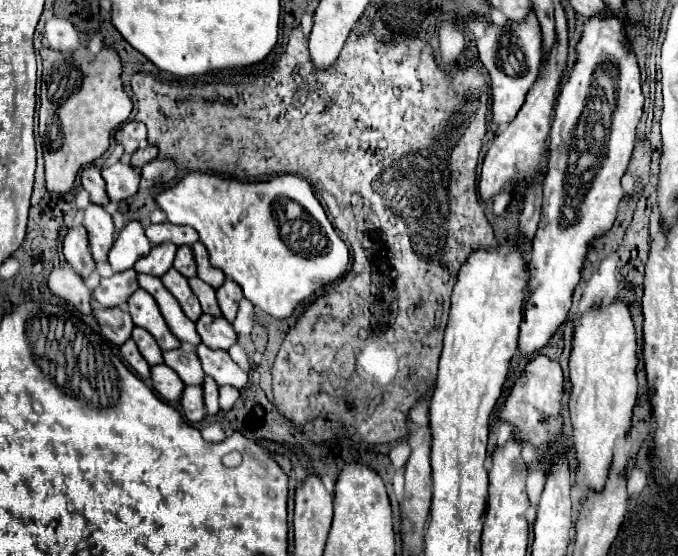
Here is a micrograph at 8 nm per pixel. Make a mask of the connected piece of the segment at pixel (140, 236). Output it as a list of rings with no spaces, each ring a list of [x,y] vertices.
[[[130,221],[120,235],[116,237],[110,255],[108,255],[108,263],[112,265],[112,269],[118,271],[126,271],[130,267],[134,267],[134,263],[148,255],[152,249],[152,243],[148,241],[148,237],[144,235],[144,229],[138,221]]]

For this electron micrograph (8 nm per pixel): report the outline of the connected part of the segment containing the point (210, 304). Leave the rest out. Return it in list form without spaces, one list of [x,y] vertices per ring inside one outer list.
[[[194,277],[194,279],[188,279],[188,285],[190,285],[190,289],[194,291],[194,295],[198,297],[204,313],[214,315],[214,317],[220,317],[220,315],[222,315],[218,303],[216,303],[214,289],[212,289],[208,283],[204,283],[204,281],[200,281],[198,277]]]

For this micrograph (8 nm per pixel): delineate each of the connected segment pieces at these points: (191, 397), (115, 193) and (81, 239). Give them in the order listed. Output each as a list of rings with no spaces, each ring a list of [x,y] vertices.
[[[192,385],[186,387],[182,393],[182,399],[180,399],[180,405],[182,405],[182,411],[190,423],[202,421],[206,415],[202,387],[192,387]]]
[[[120,159],[114,165],[104,167],[102,177],[106,181],[106,191],[108,191],[110,199],[112,201],[122,201],[126,197],[132,197],[138,191],[140,169],[132,167],[130,163],[124,163]]]
[[[84,225],[68,229],[64,237],[64,257],[82,277],[88,277],[94,271],[96,263],[88,251],[88,233],[84,231]]]

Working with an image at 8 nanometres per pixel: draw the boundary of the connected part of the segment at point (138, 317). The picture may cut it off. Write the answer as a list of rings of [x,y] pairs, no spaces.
[[[138,289],[128,299],[128,311],[132,315],[134,325],[146,329],[156,339],[162,351],[180,347],[180,341],[174,339],[174,335],[168,331],[168,325],[164,323],[164,317],[160,315],[160,309],[156,307],[152,295],[148,295],[144,289]]]

